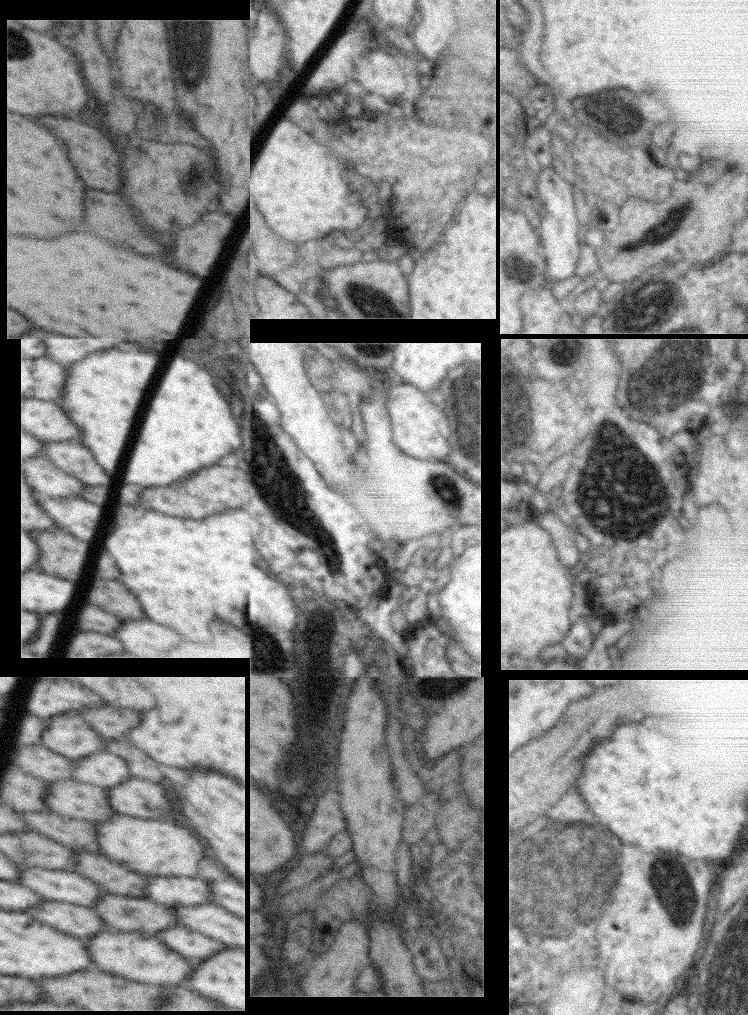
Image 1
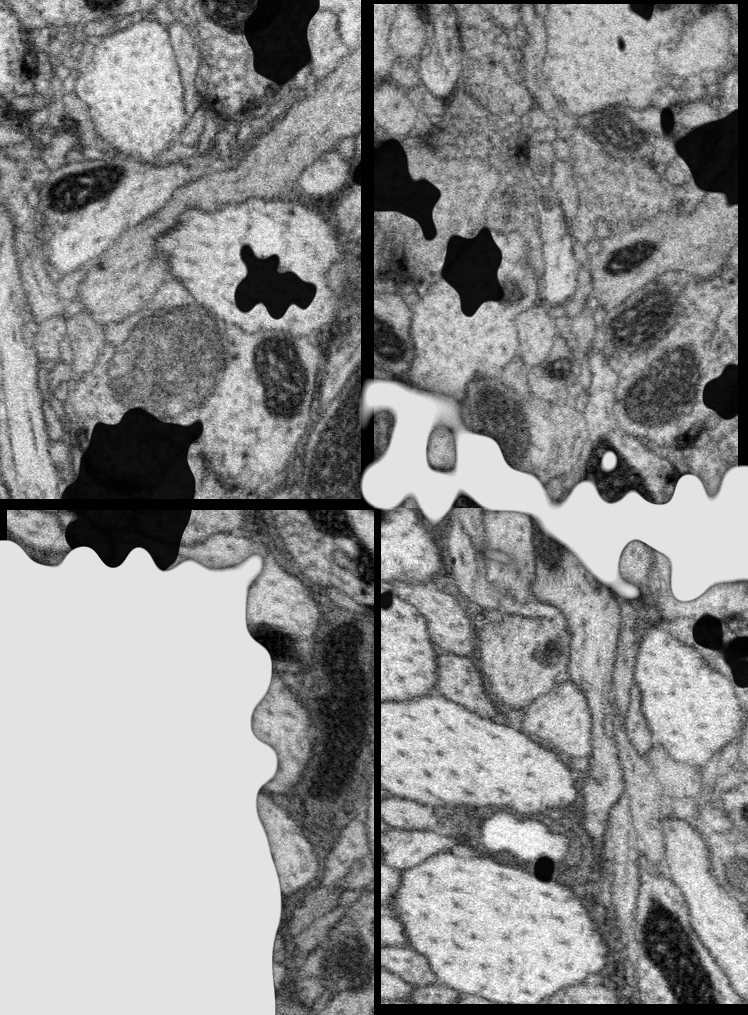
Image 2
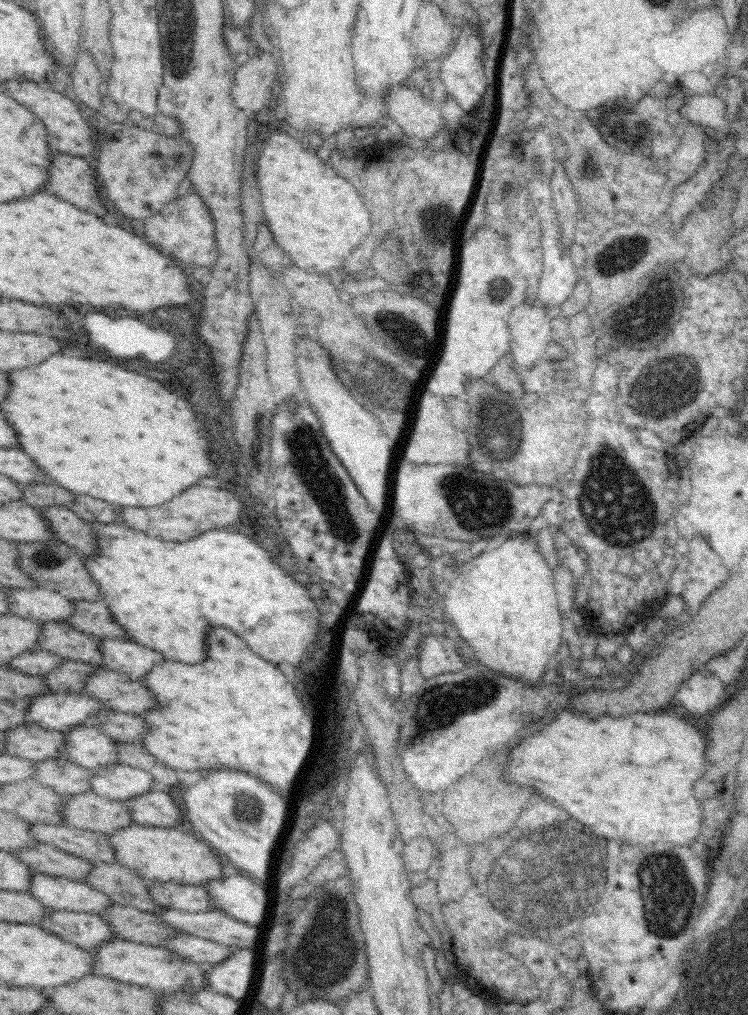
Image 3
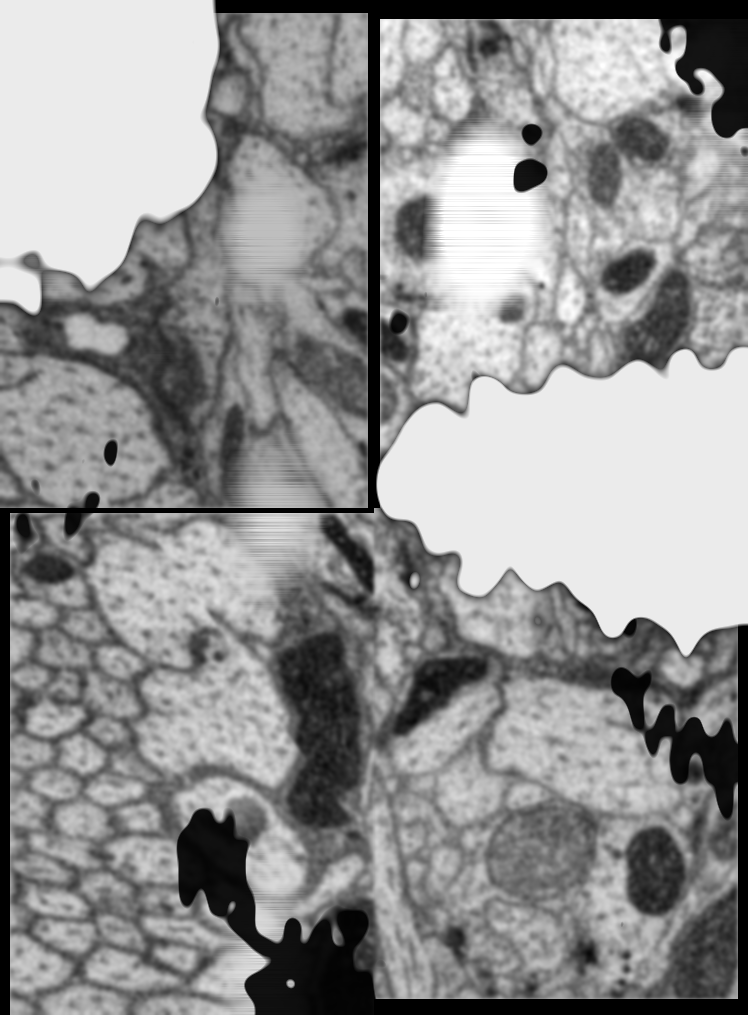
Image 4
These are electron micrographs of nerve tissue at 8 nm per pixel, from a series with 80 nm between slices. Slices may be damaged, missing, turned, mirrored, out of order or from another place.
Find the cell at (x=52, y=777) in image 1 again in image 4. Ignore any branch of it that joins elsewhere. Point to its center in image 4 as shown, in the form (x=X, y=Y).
(x=54, y=783)

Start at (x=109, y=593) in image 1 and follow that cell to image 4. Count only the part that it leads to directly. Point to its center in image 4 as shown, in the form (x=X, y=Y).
(x=87, y=625)

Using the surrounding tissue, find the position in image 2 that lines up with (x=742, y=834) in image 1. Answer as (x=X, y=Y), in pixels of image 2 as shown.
(x=347, y=316)

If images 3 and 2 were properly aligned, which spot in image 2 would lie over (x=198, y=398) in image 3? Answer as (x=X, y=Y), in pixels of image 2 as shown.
(x=570, y=892)

